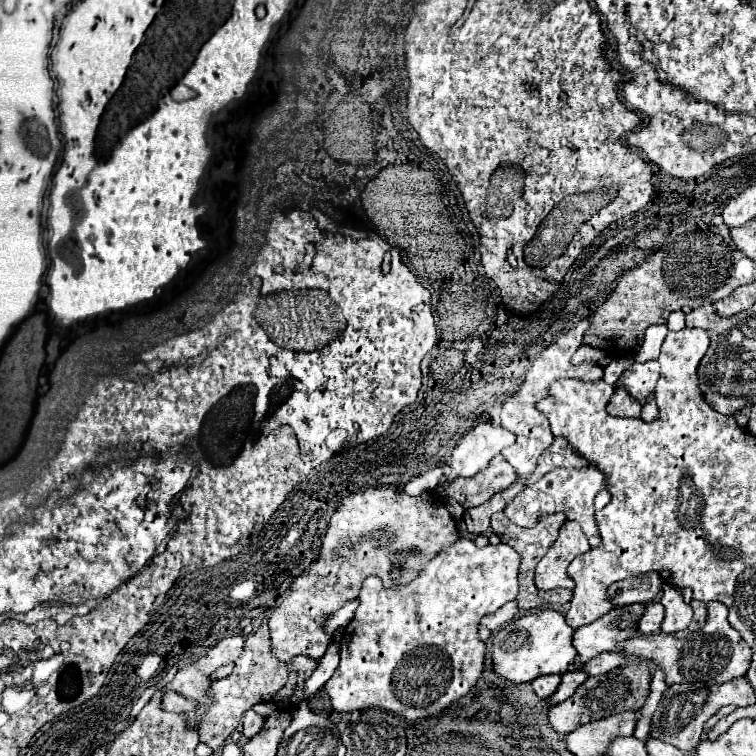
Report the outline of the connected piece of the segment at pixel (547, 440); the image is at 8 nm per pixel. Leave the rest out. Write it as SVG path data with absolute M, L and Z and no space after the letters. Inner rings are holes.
M584 318L584 322L576 322L572 328L568 330L562 330L560 336L556 338L554 344L550 344L540 356L538 360L532 362L520 390L502 406L502 412L500 412L500 422L506 430L512 430L516 434L516 442L510 446L510 448L504 448L502 450L502 456L516 468L516 472L520 474L520 482L524 482L528 478L528 474L536 468L536 460L540 458L540 454L552 444L554 436L550 432L550 424L548 424L548 418L536 408L536 404L544 398L544 394L548 394L548 386L550 382L554 382L556 378L580 378L580 380L600 380L602 378L602 368L594 362L582 362L578 366L574 366L570 362L572 358L572 352L582 344L584 340L584 334L588 332L590 328L590 318ZM556 352L562 352L566 356L556 356Z

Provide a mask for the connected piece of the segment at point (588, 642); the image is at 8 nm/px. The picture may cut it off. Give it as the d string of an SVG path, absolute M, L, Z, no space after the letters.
M642 604L614 608L610 614L604 614L596 622L578 628L572 638L572 644L578 652L572 666L580 668L602 652L618 650L628 638L634 636L642 610Z

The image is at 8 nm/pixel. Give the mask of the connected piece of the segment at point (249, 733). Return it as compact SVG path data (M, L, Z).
M248 710L248 712L246 712L246 720L244 720L242 724L244 724L242 736L252 738L252 736L256 736L256 734L258 734L258 732L264 728L264 716L256 714L254 710Z

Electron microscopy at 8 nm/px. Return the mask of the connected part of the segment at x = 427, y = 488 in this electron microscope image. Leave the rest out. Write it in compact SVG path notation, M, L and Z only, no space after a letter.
M442 468L428 470L428 472L416 476L414 480L410 480L410 482L404 486L404 492L406 492L408 496L420 496L420 494L424 494L424 492L432 492L432 490L436 490L440 478L442 478Z

